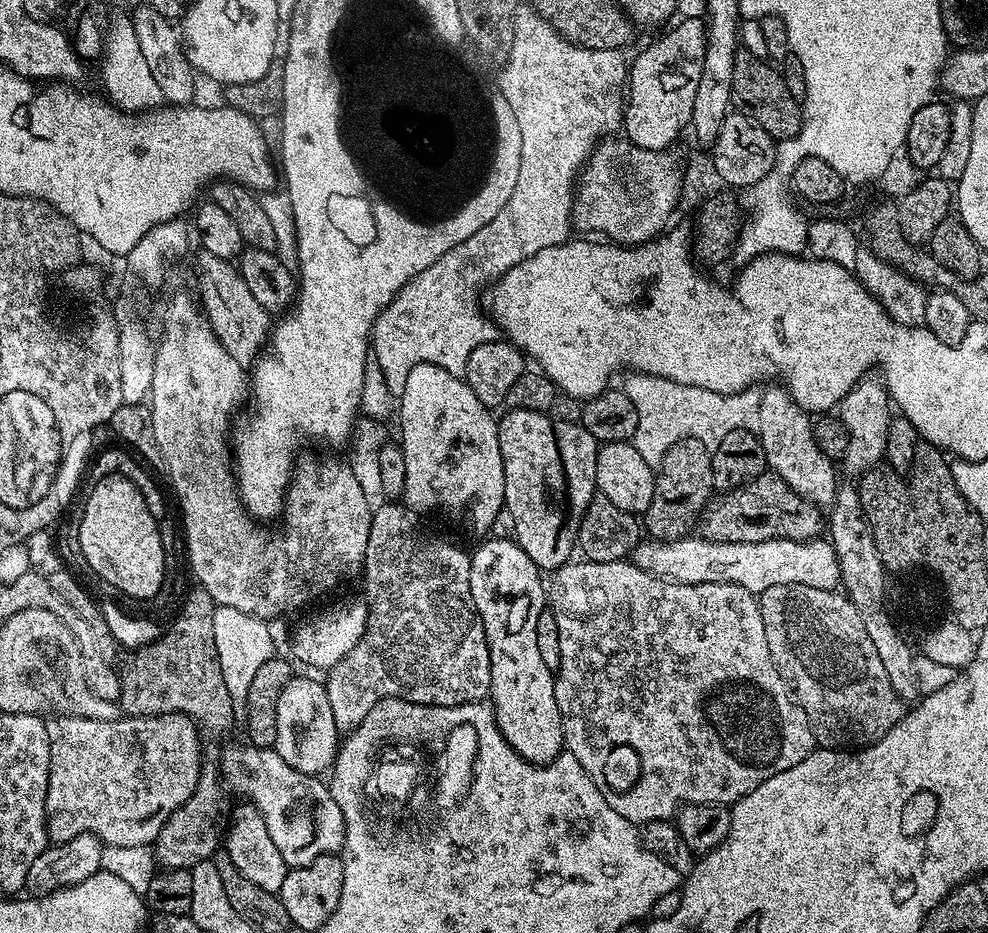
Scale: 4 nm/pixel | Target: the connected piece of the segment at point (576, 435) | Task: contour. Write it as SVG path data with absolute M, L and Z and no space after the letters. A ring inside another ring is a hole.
M513 408L498 420L498 442L504 471L504 508L512 519L514 539L542 570L569 563L577 551L578 530L586 506L597 495L598 442L580 423L552 419L551 415Z

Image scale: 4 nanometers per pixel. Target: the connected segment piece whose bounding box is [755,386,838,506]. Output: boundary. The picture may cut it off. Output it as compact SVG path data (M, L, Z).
M768 386L768 387L776 387L776 388L768 388L763 389L760 392L760 409L758 410L758 426L755 431L758 433L760 441L762 442L762 450L766 454L766 462L768 463L768 468L771 469L775 475L780 476L782 478L782 482L786 482L786 486L790 486L790 490L794 490L798 494L802 494L802 498L806 498L807 500L812 501L813 504L817 506L828 506L831 505L832 499L834 498L834 494L836 493L836 486L838 483L838 477L836 477L836 468L837 465L827 456L826 454L822 454L822 450L818 450L818 442L814 438L814 430L812 429L812 425L814 423L813 417L809 415L809 413L805 412L804 409L798 406L798 402L794 402L792 400L791 394L784 389L783 386Z

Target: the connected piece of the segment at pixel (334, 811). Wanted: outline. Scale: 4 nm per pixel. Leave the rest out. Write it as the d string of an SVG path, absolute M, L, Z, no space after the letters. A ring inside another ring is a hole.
M241 744L225 750L218 765L219 771L227 787L231 791L233 788L240 798L254 805L262 818L266 818L266 830L270 830L270 838L274 841L274 846L278 846L278 854L282 854L288 867L310 866L314 858L339 853L344 847L344 819L342 810L338 810L338 802L334 802L331 787L325 781L323 784L320 776L302 774L294 770L294 766L286 766L286 762L282 762L282 758L276 753L275 747L253 748Z

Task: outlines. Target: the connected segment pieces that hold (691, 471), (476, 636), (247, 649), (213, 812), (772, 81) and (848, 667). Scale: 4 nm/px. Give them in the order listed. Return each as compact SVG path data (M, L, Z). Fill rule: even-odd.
M680 440L655 469L654 498L643 513L642 528L654 540L682 540L693 535L709 500L713 499L712 457L697 440Z
M386 502L372 513L370 522L370 538L366 542L366 554L364 555L364 593L362 599L368 605L368 625L364 627L362 638L342 658L327 669L326 687L330 698L330 710L334 710L334 722L341 733L347 734L353 728L357 728L366 718L366 714L380 700L385 700L391 696L402 696L406 702L418 702L419 704L437 704L438 706L458 706L459 704L478 704L489 699L492 691L492 679L490 678L490 650L486 642L484 627L480 621L480 615L472 604L470 594L470 562L471 555L467 551L463 552L456 544L451 544L448 540L439 540L436 536L427 536L422 529L416 525L417 517L400 502Z
M217 605L214 612L214 642L218 650L219 664L222 666L222 676L230 693L236 724L242 726L246 718L246 693L250 690L251 679L262 663L276 654L274 640L265 621L250 616L234 607Z
M201 771L198 782L190 794L190 798L162 826L154 841L154 855L157 865L165 868L191 869L198 862L211 860L221 847L226 835L226 829L230 819L230 803L224 797L225 785L219 771Z
M737 47L734 54L734 78L732 79L732 104L744 115L749 116L758 127L766 130L773 140L779 142L796 136L800 133L802 119L802 104L797 97L793 96L792 89L788 87L787 79L775 72L777 70L767 59L750 54L745 48Z
M787 584L770 586L770 590L759 593L758 599L762 626L766 626L766 646L770 646L774 666L778 666L785 684L808 715L819 747L852 750L873 744L902 719L906 711L905 701L900 699L894 686L890 686L890 678L886 676L882 658L878 658L878 650L866 632L862 614L858 614L843 591Z

